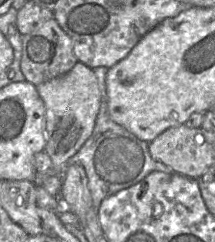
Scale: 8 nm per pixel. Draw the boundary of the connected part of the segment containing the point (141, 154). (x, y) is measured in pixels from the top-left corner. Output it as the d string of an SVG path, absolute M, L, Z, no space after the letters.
M98 67L98 69L93 69L101 95L101 104L95 127L91 136L67 162L67 167L79 164L85 169L88 179L88 188L92 196L93 208L96 212L105 198L131 187L143 180L151 172L174 174L171 168L159 161L155 161L151 157L146 141L140 140L133 133L110 118L106 92L108 68Z

